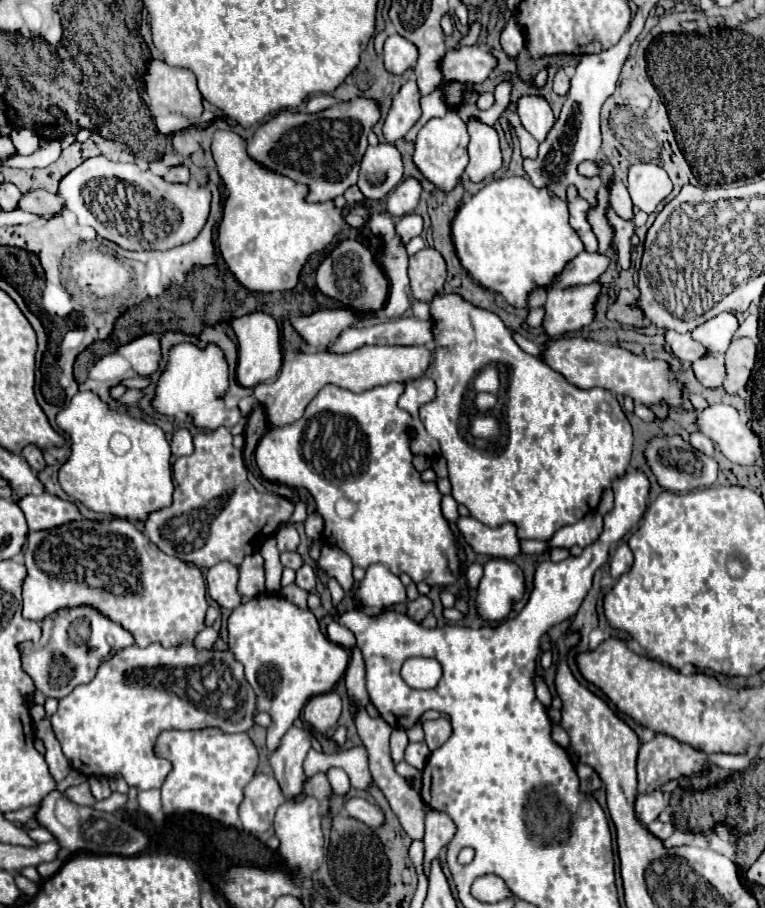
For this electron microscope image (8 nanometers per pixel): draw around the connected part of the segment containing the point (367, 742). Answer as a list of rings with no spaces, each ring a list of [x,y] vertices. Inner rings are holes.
[[[362,711],[356,717],[356,729],[358,729],[358,735],[362,739],[362,745],[368,751],[368,767],[370,767],[370,773],[372,773],[372,779],[374,779],[376,787],[388,799],[388,803],[390,803],[392,811],[396,813],[396,817],[400,819],[404,831],[412,839],[422,839],[424,837],[424,811],[422,811],[422,801],[420,801],[420,795],[414,789],[410,789],[410,785],[406,783],[406,779],[400,777],[396,773],[396,769],[394,769],[394,761],[390,757],[390,745],[388,745],[388,737],[392,733],[392,727],[386,721],[374,719],[366,711]]]

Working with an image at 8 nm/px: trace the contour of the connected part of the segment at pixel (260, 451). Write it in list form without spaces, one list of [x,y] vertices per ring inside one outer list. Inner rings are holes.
[[[388,383],[362,393],[326,385],[308,403],[304,415],[286,427],[268,431],[256,447],[256,465],[264,479],[288,487],[306,489],[316,503],[316,513],[324,519],[322,541],[340,547],[356,567],[368,569],[382,563],[394,575],[408,573],[412,581],[426,581],[430,587],[444,587],[458,581],[464,569],[464,549],[456,541],[442,515],[442,493],[436,483],[422,481],[412,465],[412,421],[396,403],[404,393],[404,383]],[[338,503],[350,503],[350,513],[338,511]]]

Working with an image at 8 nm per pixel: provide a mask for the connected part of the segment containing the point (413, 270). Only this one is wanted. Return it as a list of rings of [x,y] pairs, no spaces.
[[[420,249],[418,253],[410,255],[408,259],[408,277],[410,277],[410,289],[416,301],[430,301],[434,293],[442,291],[444,287],[444,269],[446,263],[442,255],[432,249]]]

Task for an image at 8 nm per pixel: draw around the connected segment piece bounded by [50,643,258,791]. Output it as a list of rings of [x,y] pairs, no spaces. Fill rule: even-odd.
[[[152,643],[150,647],[126,647],[118,651],[112,659],[104,661],[98,667],[98,675],[88,683],[76,687],[70,695],[60,699],[58,711],[50,717],[54,723],[56,739],[62,745],[62,753],[70,759],[74,769],[84,775],[96,777],[114,777],[120,775],[130,787],[158,789],[162,787],[172,763],[156,755],[154,745],[160,731],[188,731],[200,727],[220,727],[224,733],[242,733],[254,725],[254,715],[258,713],[256,695],[244,677],[242,663],[236,661],[232,651],[216,649],[196,649],[194,645],[162,647]],[[208,663],[224,663],[234,681],[242,683],[238,701],[224,709],[212,703],[210,697],[206,703],[198,703],[188,695],[186,677],[192,667],[202,669]],[[248,691],[248,697],[246,697]]]

